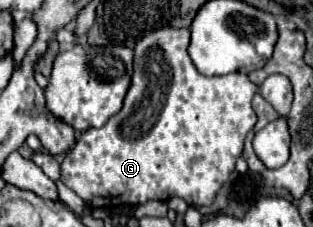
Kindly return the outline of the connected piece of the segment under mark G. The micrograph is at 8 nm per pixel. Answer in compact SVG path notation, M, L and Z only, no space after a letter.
M156 29L134 47L134 77L124 107L102 127L82 131L62 161L62 181L90 207L138 205L148 199L182 197L190 207L210 207L218 189L242 155L244 137L256 125L252 97L256 85L246 73L206 77L196 71L186 53L188 29Z

